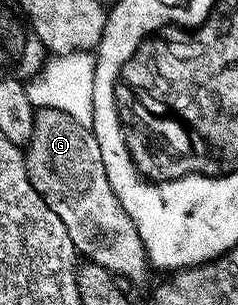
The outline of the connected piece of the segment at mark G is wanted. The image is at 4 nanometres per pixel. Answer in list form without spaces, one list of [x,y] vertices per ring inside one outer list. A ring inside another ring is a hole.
[[[40,109],[35,114],[31,140],[25,145],[25,156],[27,174],[33,187],[43,195],[47,206],[53,211],[57,211],[57,219],[61,219],[61,223],[65,223],[65,227],[69,231],[69,239],[73,239],[76,250],[82,256],[84,253],[84,258],[107,268],[119,279],[128,277],[131,281],[145,280],[149,262],[145,247],[141,243],[141,235],[137,231],[133,219],[125,211],[125,207],[121,207],[121,203],[109,183],[107,168],[105,163],[101,163],[101,147],[90,128],[77,123],[77,119],[56,109]]]

